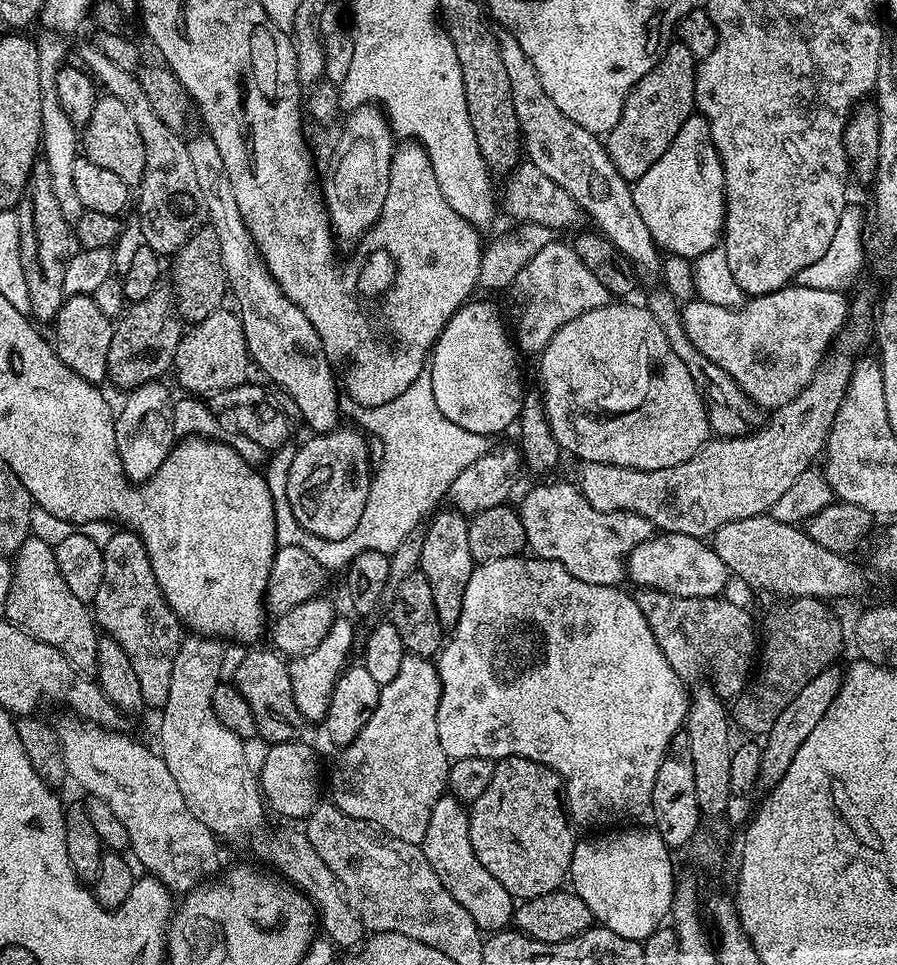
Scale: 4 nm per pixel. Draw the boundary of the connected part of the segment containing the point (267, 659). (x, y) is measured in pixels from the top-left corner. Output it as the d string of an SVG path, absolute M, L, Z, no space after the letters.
M253 647L236 664L236 689L246 698L250 711L254 713L254 722L259 739L268 740L269 745L291 744L299 741L300 727L306 724L304 715L294 702L294 690L290 686L288 660L271 647Z

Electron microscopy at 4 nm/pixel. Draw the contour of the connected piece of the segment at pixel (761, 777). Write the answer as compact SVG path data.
M833 666L822 670L822 674L810 678L810 682L806 682L801 692L790 701L790 706L786 706L786 710L778 714L774 726L770 726L770 730L763 737L760 749L762 766L758 766L758 782L756 783L761 793L771 792L774 786L778 786L778 782L782 782L786 770L790 770L790 762L794 762L794 754L798 754L798 746L802 746L802 742L810 738L810 730L814 730L814 726L822 722L822 714L830 710L834 698L838 696L840 684L844 680L844 672L838 669L839 667Z

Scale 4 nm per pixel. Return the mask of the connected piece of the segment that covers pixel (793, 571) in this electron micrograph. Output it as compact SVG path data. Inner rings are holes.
M771 516L742 518L738 522L726 522L711 537L710 547L722 558L729 573L745 580L752 588L773 592L783 598L817 596L822 601L833 602L839 596L856 596L862 593L868 576L843 552L826 550L810 539L803 527L778 522Z

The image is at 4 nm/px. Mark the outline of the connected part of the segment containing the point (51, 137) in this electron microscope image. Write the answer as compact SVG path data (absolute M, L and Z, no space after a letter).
M44 36L36 40L38 50L38 66L40 67L40 81L42 82L42 160L50 170L50 182L54 186L54 194L58 197L58 206L62 209L62 218L75 225L78 218L86 209L74 190L74 162L78 159L78 129L70 117L62 110L62 102L58 102L56 93L56 75L65 63L64 40L60 36Z

